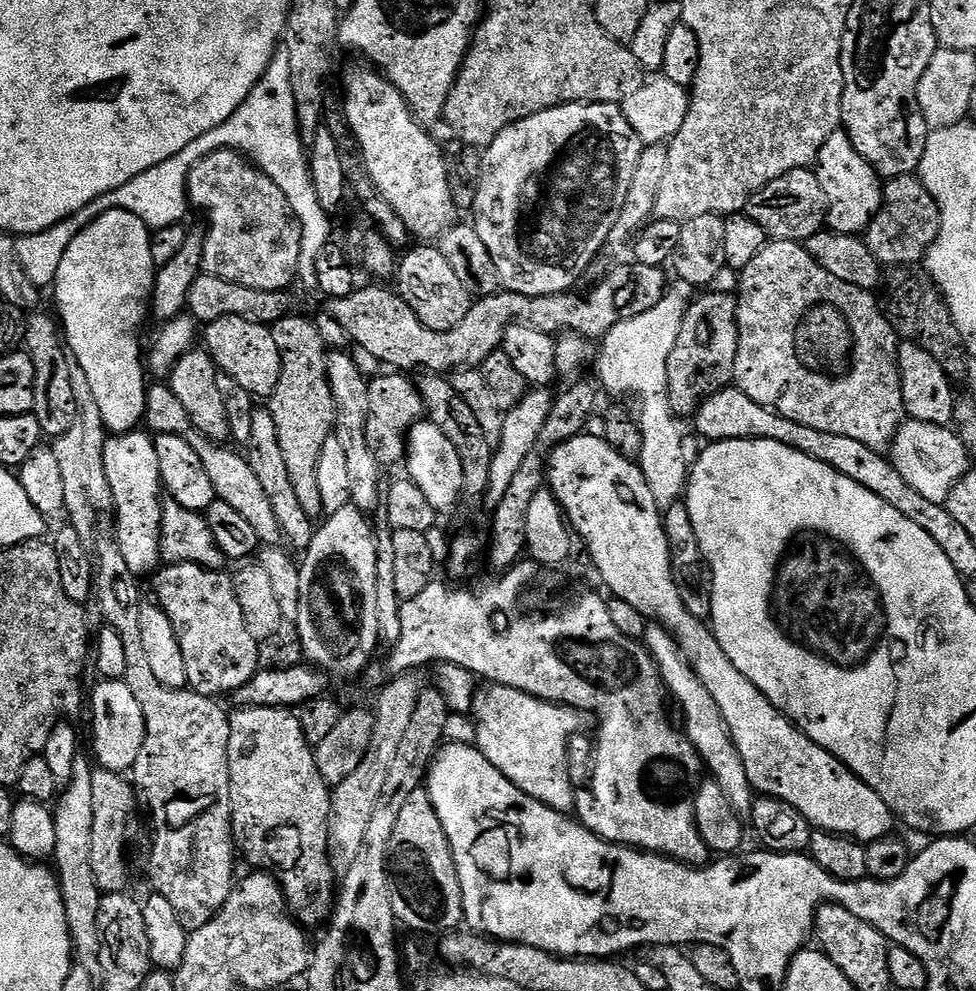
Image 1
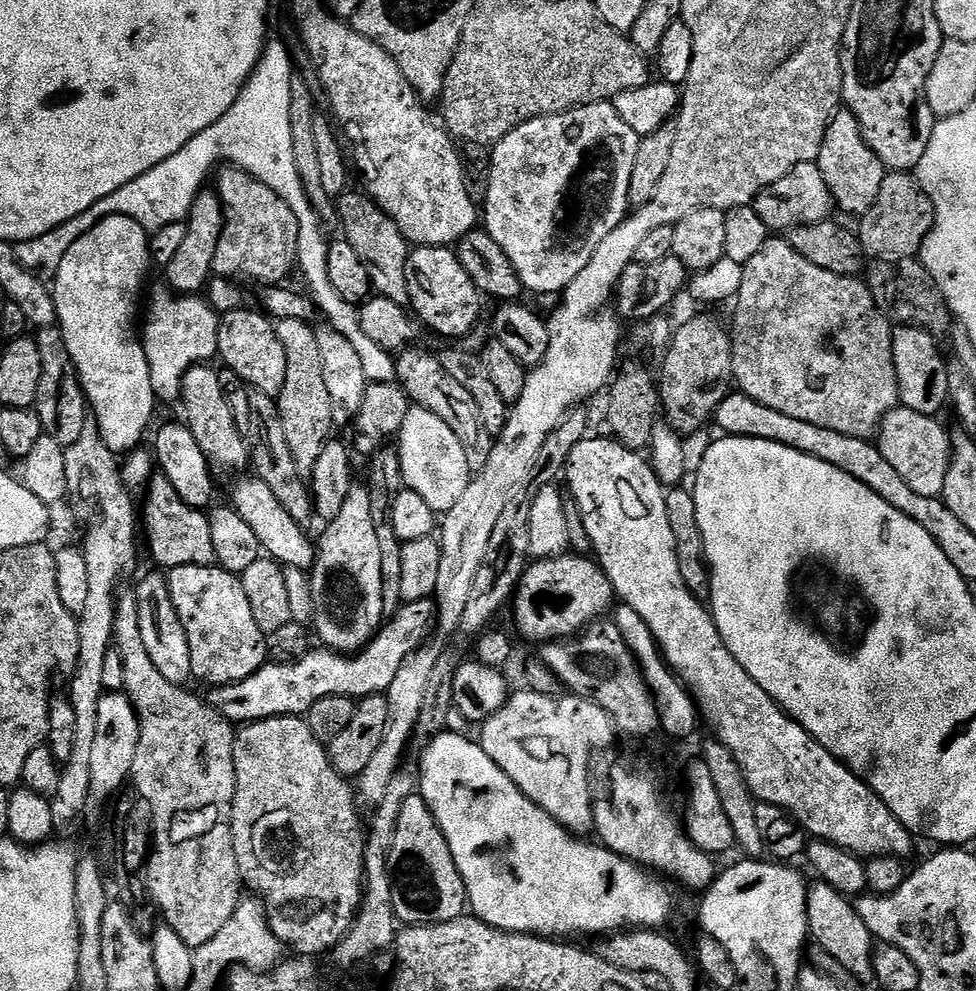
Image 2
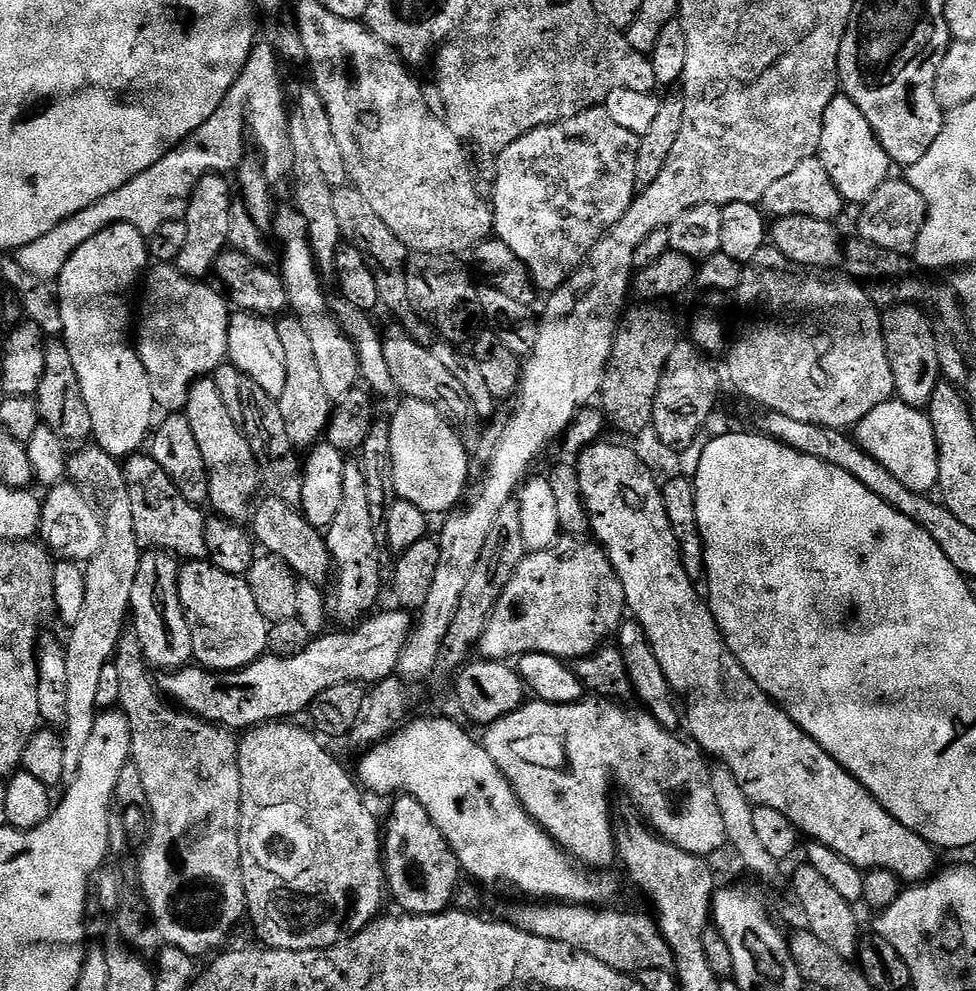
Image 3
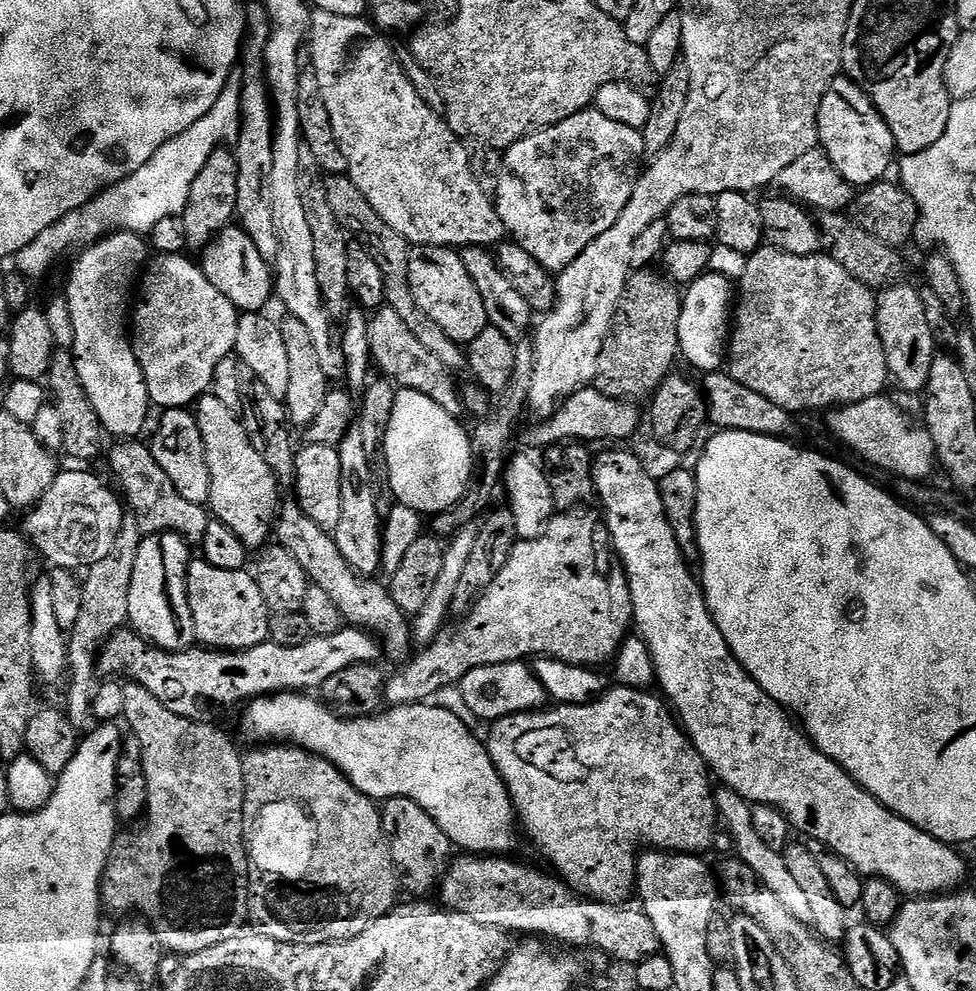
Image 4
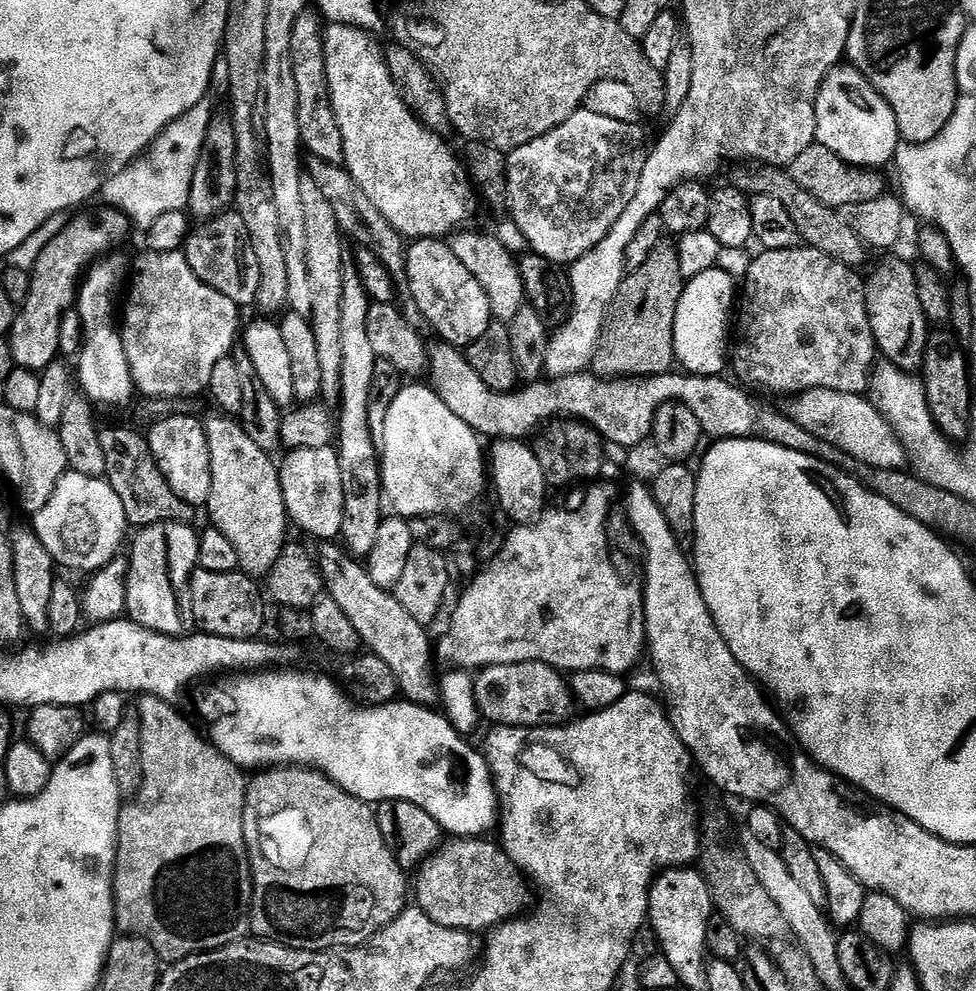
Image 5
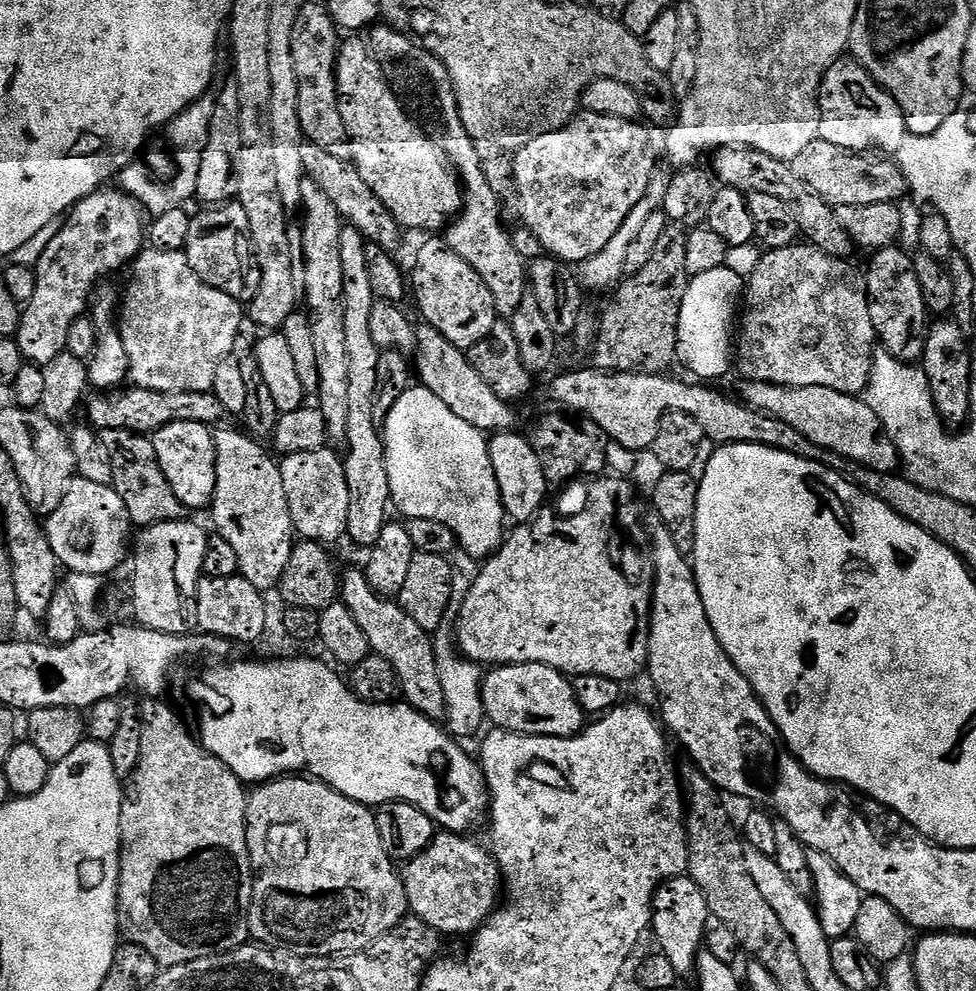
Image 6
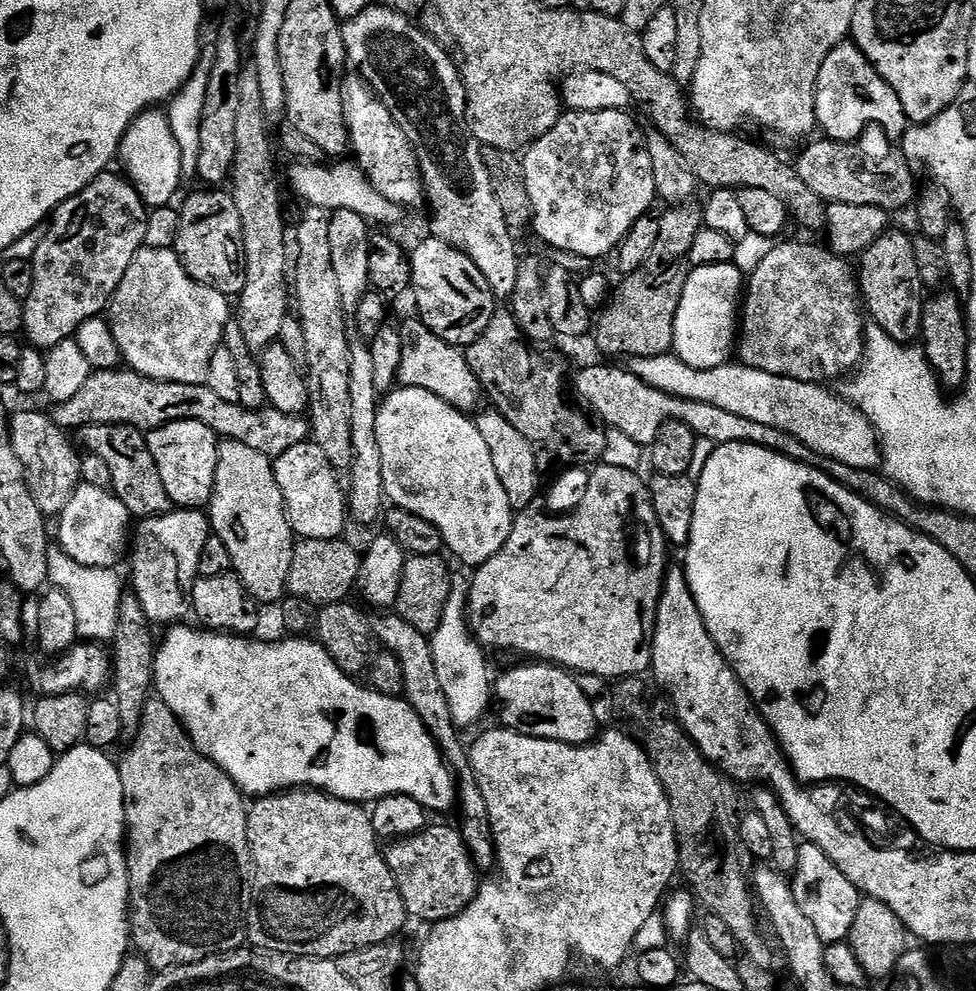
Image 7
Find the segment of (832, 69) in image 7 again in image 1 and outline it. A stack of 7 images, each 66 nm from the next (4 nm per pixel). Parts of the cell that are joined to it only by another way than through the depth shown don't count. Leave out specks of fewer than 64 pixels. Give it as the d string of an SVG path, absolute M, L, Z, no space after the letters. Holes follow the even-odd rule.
M838 130L830 134L830 138L826 138L822 150L816 156L814 171L820 179L822 194L826 194L827 227L847 236L863 233L876 216L880 203L884 201L884 189L878 183L878 177L870 162L866 162L866 158L862 158L862 154L854 150L847 132Z

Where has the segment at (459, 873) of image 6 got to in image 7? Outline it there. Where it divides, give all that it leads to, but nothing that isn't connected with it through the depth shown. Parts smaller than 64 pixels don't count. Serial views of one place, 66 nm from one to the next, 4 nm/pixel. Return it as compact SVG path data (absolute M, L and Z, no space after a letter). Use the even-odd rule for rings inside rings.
M434 824L425 827L424 831L416 836L406 836L389 843L386 848L386 859L394 874L394 882L404 899L404 908L409 917L416 919L417 916L418 919L430 920L429 922L454 918L460 911L466 910L476 896L478 887L478 879L476 880L478 869L472 863L472 855L468 853L459 831L455 827L447 828L444 824Z

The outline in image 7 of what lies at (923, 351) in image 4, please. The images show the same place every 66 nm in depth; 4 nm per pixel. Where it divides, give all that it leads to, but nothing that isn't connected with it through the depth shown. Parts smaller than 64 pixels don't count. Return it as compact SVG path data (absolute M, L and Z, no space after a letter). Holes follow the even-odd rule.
M889 230L883 232L858 257L859 294L866 305L867 315L871 323L886 330L886 334L899 344L912 344L920 340L926 289L918 274L915 249L913 237L908 237L904 232Z

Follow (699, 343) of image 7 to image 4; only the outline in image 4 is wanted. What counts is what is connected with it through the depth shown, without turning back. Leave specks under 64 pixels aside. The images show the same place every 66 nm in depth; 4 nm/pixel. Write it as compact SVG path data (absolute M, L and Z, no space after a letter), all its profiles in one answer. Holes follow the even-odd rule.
M709 270L693 284L687 285L678 318L680 356L688 359L700 374L716 374L725 367L730 337L730 313L733 308L734 284L725 276Z

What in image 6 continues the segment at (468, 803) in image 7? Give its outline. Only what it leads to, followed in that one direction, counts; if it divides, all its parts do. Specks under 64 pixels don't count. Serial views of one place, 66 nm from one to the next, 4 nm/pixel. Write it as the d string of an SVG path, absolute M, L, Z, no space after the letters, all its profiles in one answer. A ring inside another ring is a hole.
M359 567L350 569L345 576L342 576L338 584L338 600L346 606L346 610L350 610L350 614L354 614L354 622L362 626L362 634L366 634L369 649L375 655L386 658L386 662L390 662L390 666L396 671L399 691L408 705L431 720L443 721L447 714L447 704L442 684L439 682L438 666L435 664L433 637L424 632L422 626L418 626L418 622L414 622L414 618L410 618L410 614L406 614L406 610L400 607L395 599L379 596Z

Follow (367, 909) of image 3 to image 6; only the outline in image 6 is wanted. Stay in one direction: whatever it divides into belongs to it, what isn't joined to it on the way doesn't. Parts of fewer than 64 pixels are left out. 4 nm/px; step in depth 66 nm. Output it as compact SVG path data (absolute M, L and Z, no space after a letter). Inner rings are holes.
M289 774L277 776L276 779L267 781L253 787L248 792L248 805L246 806L246 842L252 855L252 905L248 915L248 931L253 941L265 946L287 946L292 950L307 950L312 954L343 954L346 952L363 952L372 943L392 932L409 915L410 909L404 881L398 868L392 865L393 853L386 850L382 842L382 834L378 834L376 813L367 804L359 804L334 790L329 784L320 780L313 780L304 774Z

